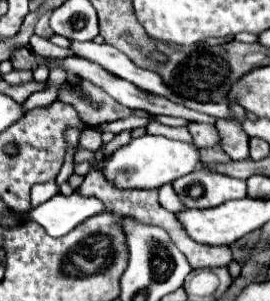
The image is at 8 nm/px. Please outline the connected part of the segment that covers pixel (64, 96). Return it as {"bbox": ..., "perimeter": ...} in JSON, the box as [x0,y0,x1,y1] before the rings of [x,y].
{"bbox":[58,78,152,128],"perimeter":[[[78,78],[76,82],[74,80],[72,82],[64,82],[58,88],[58,100],[64,102],[64,104],[70,104],[78,112],[80,120],[88,128],[98,128],[100,124],[114,122],[114,120],[126,118],[130,114],[144,116],[144,118],[152,116],[146,110],[130,110],[126,106],[120,106],[102,88],[98,88],[96,84],[92,84],[88,80],[82,80],[82,78]]]}

